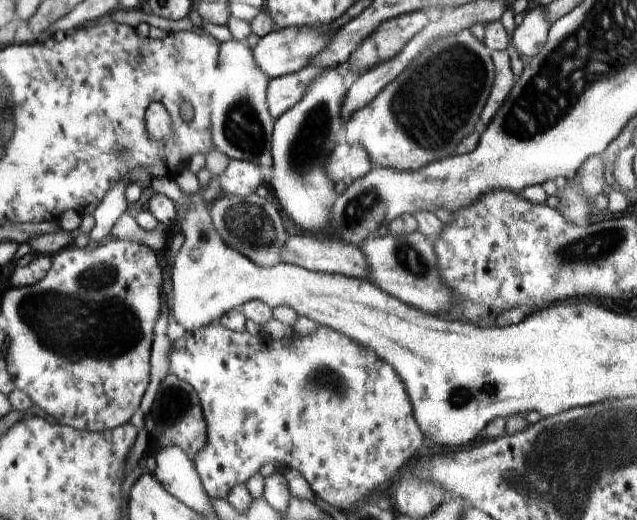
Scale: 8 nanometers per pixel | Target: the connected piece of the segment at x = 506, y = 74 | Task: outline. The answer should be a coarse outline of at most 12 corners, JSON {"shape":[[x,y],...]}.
{"shape":[[494,51],[497,80],[482,124],[488,126],[517,77],[508,51]]}

